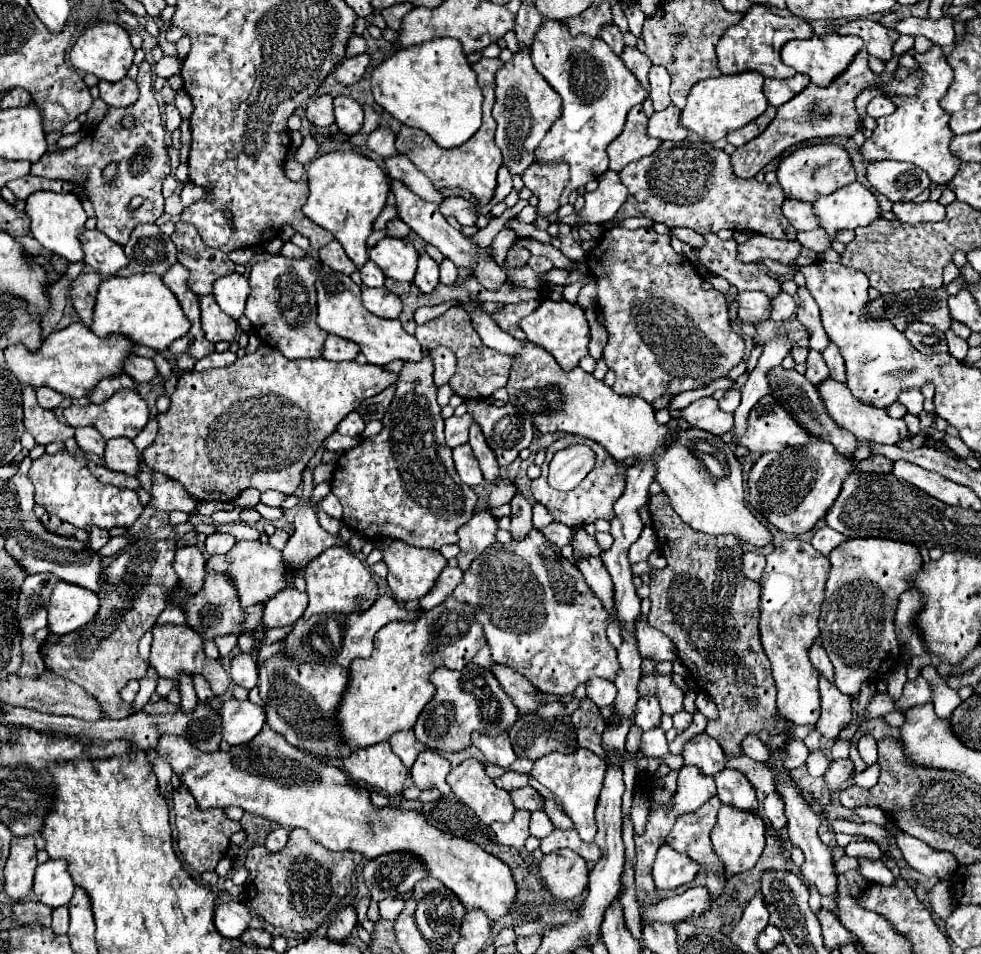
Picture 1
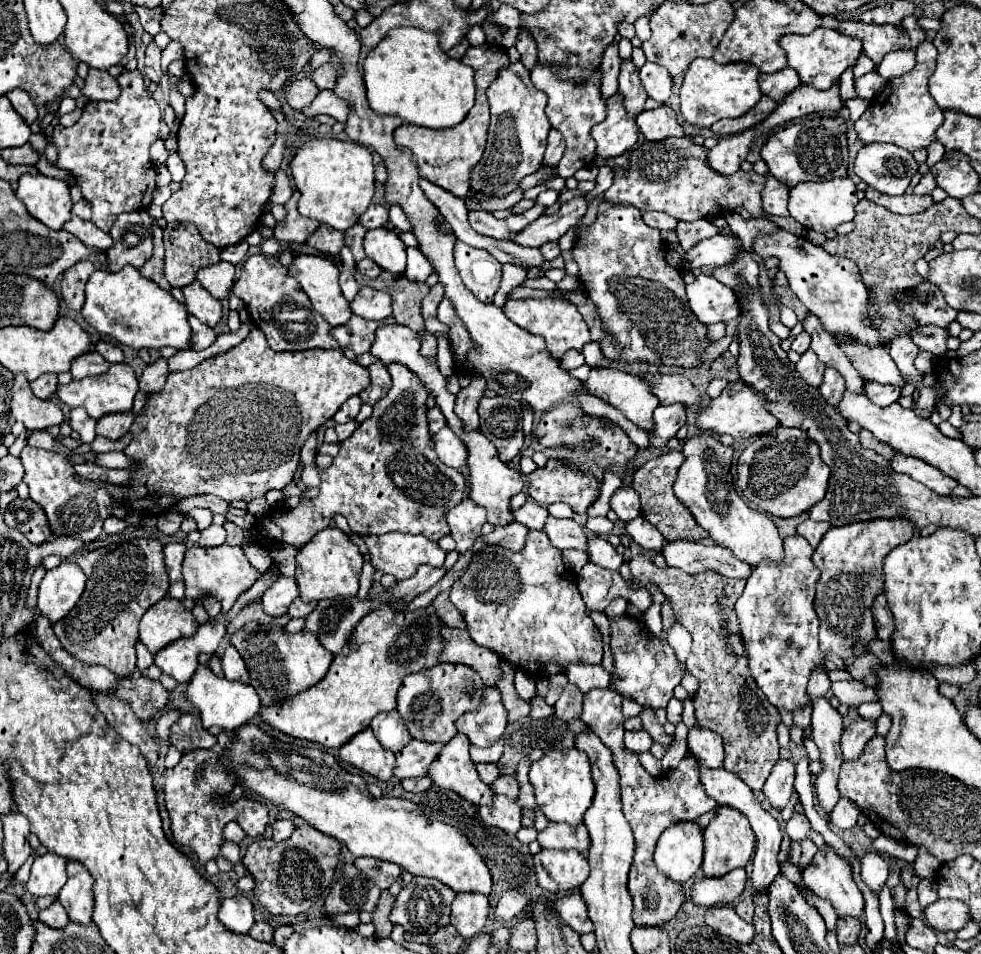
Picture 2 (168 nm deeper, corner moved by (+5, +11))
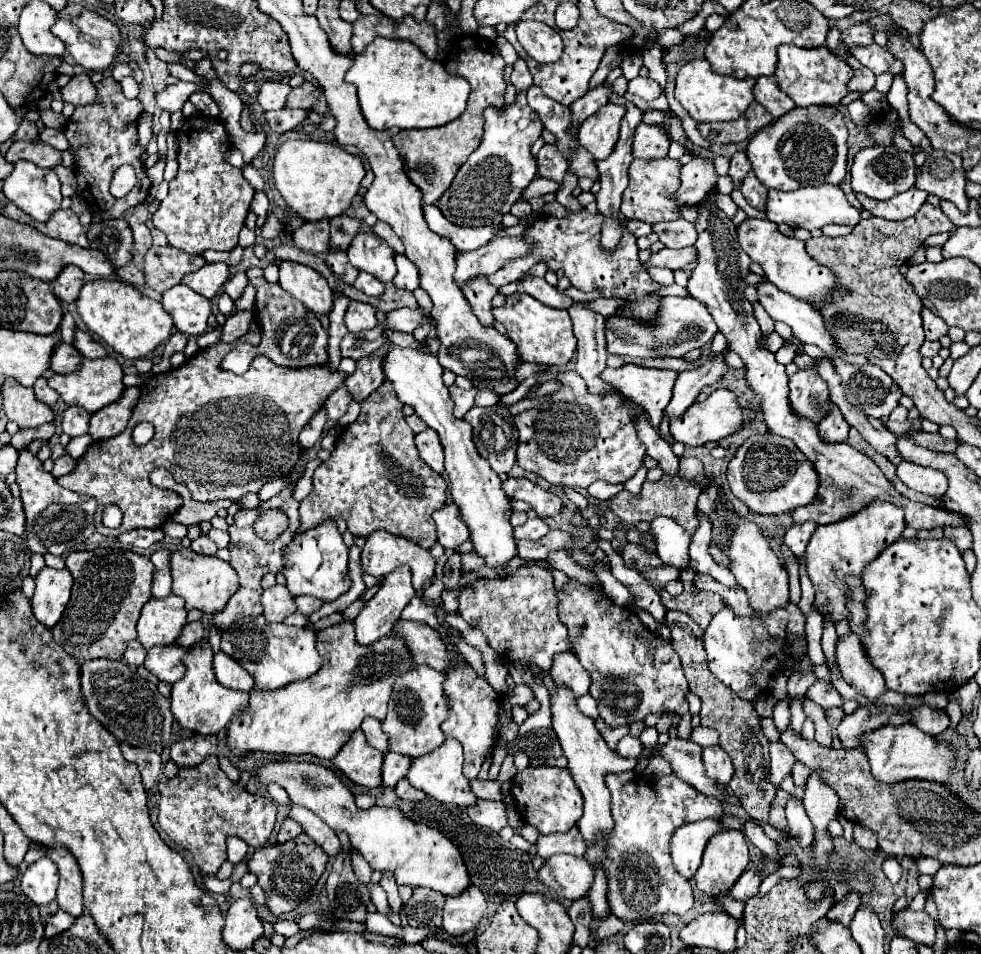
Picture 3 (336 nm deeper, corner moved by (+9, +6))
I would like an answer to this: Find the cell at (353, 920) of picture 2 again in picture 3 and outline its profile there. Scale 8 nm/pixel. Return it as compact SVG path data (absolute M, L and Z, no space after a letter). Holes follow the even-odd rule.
M277 921L277 923L275 923L275 933L281 933L281 935L285 935L285 937L295 935L297 931L299 931L299 927L297 927L295 921Z

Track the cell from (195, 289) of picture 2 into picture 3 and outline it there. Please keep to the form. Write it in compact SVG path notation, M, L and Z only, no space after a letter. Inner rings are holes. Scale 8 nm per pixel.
M175 285L163 293L163 309L173 317L175 327L189 335L197 337L207 331L207 319L211 315L209 299L197 295L187 285Z

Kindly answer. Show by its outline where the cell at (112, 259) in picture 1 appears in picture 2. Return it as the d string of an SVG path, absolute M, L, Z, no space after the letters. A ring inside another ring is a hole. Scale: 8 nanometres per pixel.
M73 216L67 224L63 224L63 228L65 228L67 232L71 232L73 236L77 236L77 238L79 238L87 248L91 248L91 250L101 250L101 252L105 252L105 250L111 248L111 244L115 244L109 234L101 232L99 228L95 228L93 222L81 220L79 216Z

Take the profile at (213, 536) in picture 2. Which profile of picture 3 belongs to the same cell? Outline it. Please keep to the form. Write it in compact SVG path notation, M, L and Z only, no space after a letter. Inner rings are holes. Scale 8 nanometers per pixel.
M201 535L199 539L195 539L191 543L191 549L195 553L201 553L201 555L215 555L217 553L217 545L207 537L207 535Z

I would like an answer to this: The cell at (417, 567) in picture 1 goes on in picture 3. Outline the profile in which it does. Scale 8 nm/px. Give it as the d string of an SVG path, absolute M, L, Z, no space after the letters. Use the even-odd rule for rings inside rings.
M375 531L367 537L361 551L361 567L365 573L373 577L385 577L401 565L411 567L413 585L417 591L423 587L425 579L435 575L433 555L415 541L387 531Z

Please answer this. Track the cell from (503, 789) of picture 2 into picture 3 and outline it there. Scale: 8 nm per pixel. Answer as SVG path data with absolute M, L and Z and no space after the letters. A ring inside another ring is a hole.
M469 781L473 793L477 799L491 799L491 801L501 801L501 781Z

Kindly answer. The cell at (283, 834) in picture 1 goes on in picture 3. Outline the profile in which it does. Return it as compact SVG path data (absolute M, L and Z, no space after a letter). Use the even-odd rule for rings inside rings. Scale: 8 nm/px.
M287 817L287 819L281 823L277 841L279 841L279 843L285 843L285 841L289 841L289 839L295 839L295 837L301 835L301 833L303 833L303 827L301 827L297 821L293 821L291 817Z

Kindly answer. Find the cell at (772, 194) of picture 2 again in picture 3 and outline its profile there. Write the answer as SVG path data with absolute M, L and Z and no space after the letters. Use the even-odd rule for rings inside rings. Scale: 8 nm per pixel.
M753 171L747 173L747 177L743 179L743 185L741 185L741 193L743 197L747 199L747 203L759 211L765 209L765 203L767 203L767 187L755 177Z

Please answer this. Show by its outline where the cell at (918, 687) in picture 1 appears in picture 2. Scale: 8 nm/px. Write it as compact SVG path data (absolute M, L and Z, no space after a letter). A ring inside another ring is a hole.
M833 682L831 690L841 700L841 704L847 704L851 708L857 708L863 702L879 700L879 690L875 686L865 686L863 682Z

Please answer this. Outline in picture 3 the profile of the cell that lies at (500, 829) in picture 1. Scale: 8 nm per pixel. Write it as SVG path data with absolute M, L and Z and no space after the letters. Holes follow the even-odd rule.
M479 799L477 805L467 807L467 813L469 813L469 819L475 825L481 825L481 827L487 827L487 829L493 829L493 831L499 831L507 825L505 805L499 803L499 801Z

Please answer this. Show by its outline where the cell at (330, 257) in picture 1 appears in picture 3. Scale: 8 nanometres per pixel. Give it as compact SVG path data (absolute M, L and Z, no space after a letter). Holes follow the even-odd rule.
M313 221L303 223L299 229L293 231L293 243L309 253L321 255L329 251L329 221Z

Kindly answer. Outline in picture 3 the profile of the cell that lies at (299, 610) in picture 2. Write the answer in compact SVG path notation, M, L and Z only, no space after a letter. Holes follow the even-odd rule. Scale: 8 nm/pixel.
M297 597L295 599L295 605L297 605L297 611L303 613L303 615L311 615L315 613L317 609L321 609L321 601L315 599L315 597Z

